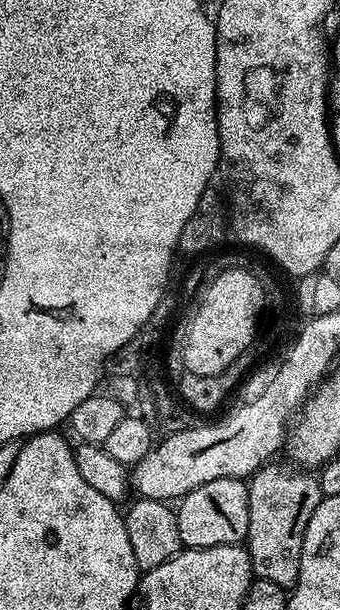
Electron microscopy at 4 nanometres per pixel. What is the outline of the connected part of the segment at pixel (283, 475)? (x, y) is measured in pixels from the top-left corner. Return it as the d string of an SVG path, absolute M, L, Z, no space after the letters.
M268 462L250 477L249 530L245 547L251 559L252 573L258 579L277 582L288 590L294 588L301 570L301 546L305 542L305 530L313 510L323 501L324 494L319 481L310 471Z

